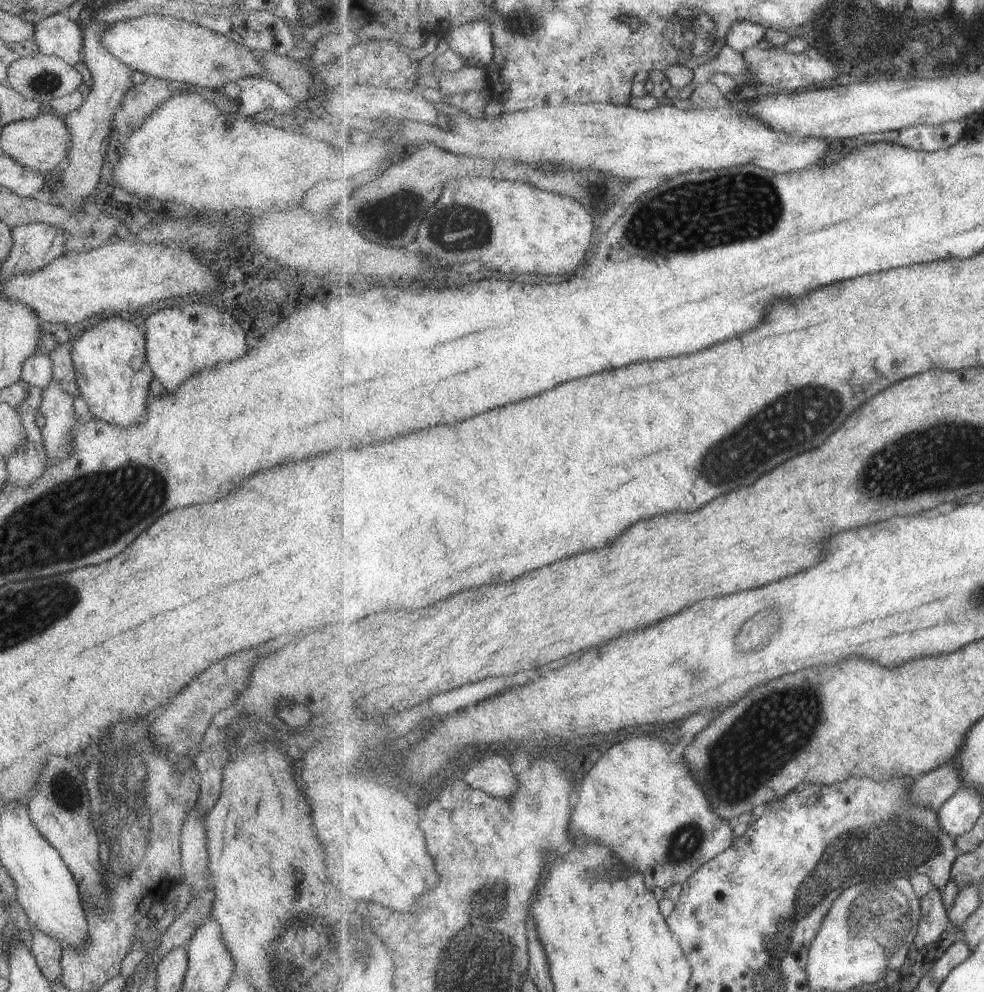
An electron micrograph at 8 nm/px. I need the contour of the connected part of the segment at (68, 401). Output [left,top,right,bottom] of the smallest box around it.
[38,378,76,462]

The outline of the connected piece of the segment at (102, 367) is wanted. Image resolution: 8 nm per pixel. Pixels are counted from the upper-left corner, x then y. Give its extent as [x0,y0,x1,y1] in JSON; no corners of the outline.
[68,314,154,428]

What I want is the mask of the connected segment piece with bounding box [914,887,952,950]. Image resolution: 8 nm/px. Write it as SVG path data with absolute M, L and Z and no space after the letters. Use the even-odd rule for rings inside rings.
M933 887L923 898L923 916L914 945L921 950L941 939L951 928L950 913L945 908L942 890Z

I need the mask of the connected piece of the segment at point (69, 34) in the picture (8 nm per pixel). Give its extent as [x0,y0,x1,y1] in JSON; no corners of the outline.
[33,12,82,67]

